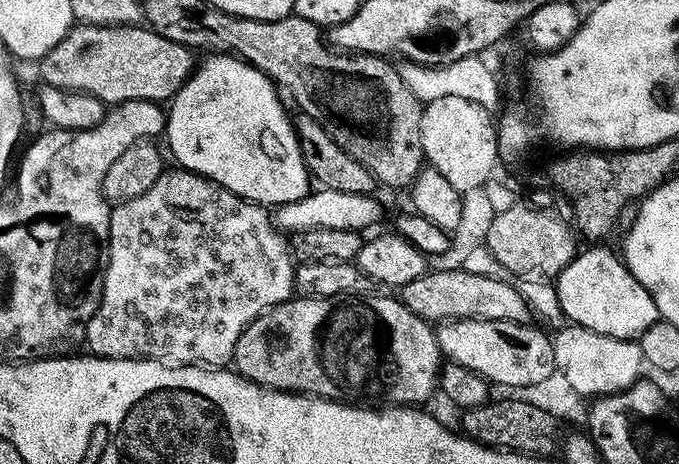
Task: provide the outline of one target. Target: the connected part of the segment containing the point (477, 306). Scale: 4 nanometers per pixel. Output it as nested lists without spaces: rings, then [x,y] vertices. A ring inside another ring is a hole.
[[[466,269],[429,270],[422,278],[399,289],[399,299],[414,314],[429,322],[446,320],[505,320],[515,324],[527,324],[530,320],[530,309],[527,301],[515,283],[507,284],[499,275],[470,274]]]

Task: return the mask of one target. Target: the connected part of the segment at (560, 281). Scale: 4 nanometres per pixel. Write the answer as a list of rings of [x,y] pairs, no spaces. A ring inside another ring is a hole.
[[[605,243],[581,249],[554,282],[565,317],[573,324],[620,340],[636,340],[660,318],[649,292]]]

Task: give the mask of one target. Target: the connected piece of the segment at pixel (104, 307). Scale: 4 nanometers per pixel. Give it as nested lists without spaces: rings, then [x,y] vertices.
[[[164,171],[158,178],[158,182],[154,182],[154,186],[150,186],[150,190],[146,190],[146,194],[138,194],[138,198],[134,198],[133,200],[121,200],[112,208],[110,238],[108,239],[108,267],[104,269],[104,289],[102,290],[102,298],[100,299],[98,310],[94,314],[94,318],[90,318],[90,322],[88,323],[86,348],[91,355],[118,358],[119,360],[159,360],[173,366],[224,366],[231,361],[232,355],[234,354],[234,346],[238,342],[238,338],[245,326],[250,322],[254,322],[254,318],[258,318],[266,309],[274,307],[275,304],[281,304],[283,300],[293,299],[294,289],[296,287],[297,266],[297,261],[294,259],[294,248],[290,243],[289,237],[276,227],[269,209],[263,204],[255,204],[252,200],[244,200],[238,194],[226,190],[221,184],[215,184],[213,180],[207,180],[204,176],[198,175],[197,172],[175,171]]]

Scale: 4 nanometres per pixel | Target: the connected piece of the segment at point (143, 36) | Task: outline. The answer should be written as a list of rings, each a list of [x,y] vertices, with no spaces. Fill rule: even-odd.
[[[77,23],[54,50],[40,57],[38,67],[47,87],[83,92],[108,106],[131,100],[168,102],[192,75],[198,63],[192,56],[193,49],[170,42],[147,26],[111,28]]]

